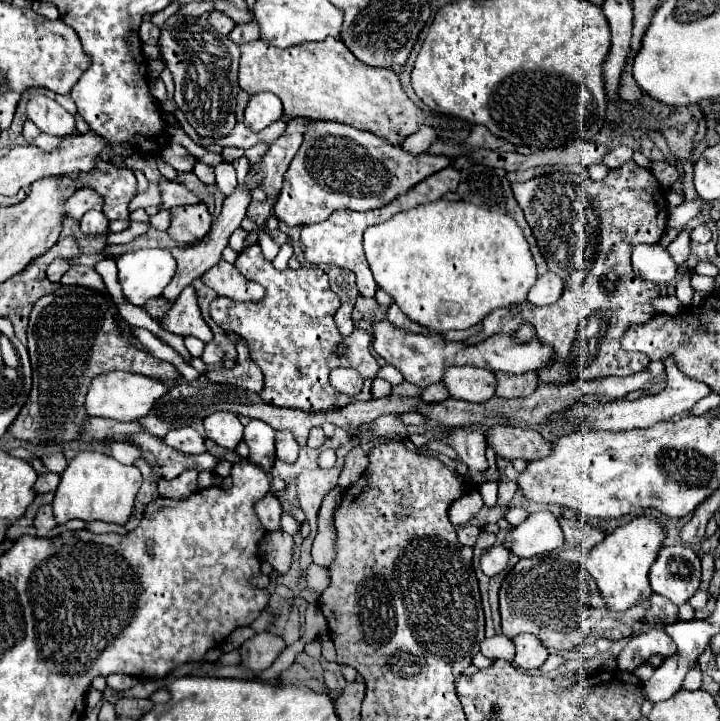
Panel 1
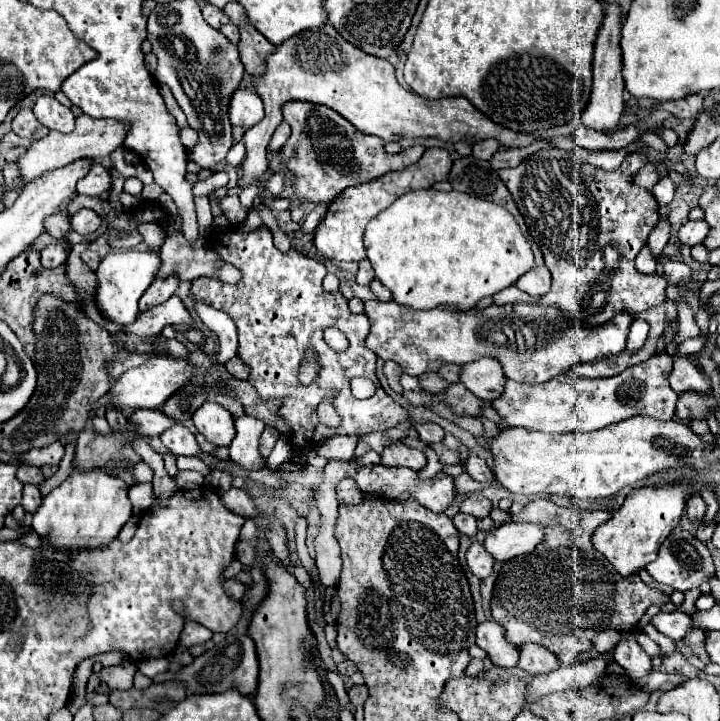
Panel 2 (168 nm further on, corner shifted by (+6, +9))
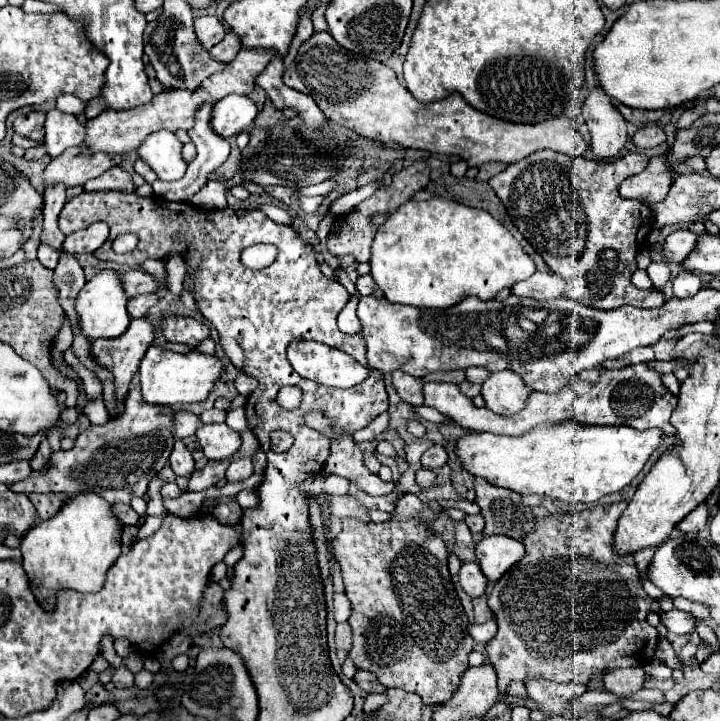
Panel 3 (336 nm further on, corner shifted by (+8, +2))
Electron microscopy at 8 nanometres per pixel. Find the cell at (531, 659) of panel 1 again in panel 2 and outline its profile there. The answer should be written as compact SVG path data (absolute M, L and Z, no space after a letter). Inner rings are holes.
M523 643L519 647L519 653L521 653L519 667L533 673L533 675L549 673L549 671L557 669L557 665L559 665L557 657L549 649L545 649L537 643Z

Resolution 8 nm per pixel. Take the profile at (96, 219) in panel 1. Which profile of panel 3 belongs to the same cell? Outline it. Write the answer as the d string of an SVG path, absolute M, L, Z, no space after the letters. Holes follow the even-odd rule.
M95 222L85 230L73 232L65 238L63 242L63 252L67 254L85 254L85 252L95 252L109 236L109 228L103 222Z

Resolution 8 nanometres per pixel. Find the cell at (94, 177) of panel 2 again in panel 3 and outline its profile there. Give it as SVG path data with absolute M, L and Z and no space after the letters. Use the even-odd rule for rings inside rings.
M113 166L101 176L85 182L85 192L99 192L99 190L119 190L119 192L135 192L135 184L131 174L127 174L121 166Z

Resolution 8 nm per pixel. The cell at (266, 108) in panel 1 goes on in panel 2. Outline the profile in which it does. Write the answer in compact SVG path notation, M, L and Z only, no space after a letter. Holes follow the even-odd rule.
M237 89L231 97L229 117L233 125L239 125L243 129L249 129L257 125L263 117L263 101L261 97L251 89Z

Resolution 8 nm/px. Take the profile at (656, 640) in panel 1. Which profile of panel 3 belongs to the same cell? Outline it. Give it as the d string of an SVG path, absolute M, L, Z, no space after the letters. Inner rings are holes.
M675 608L671 612L663 612L661 622L667 626L667 630L671 630L675 634L685 634L695 628L695 618L687 612L681 612Z

